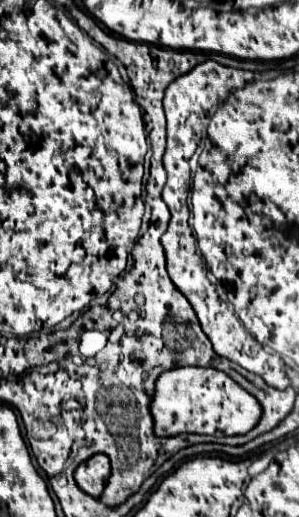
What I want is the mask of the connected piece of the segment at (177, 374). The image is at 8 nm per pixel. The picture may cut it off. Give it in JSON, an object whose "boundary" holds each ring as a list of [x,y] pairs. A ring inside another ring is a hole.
{"boundary":[[[176,367],[158,377],[150,411],[158,437],[170,437],[184,431],[202,435],[214,435],[216,431],[222,431],[226,435],[236,435],[248,433],[258,423],[262,407],[256,397],[252,397],[232,377],[218,369]]]}

